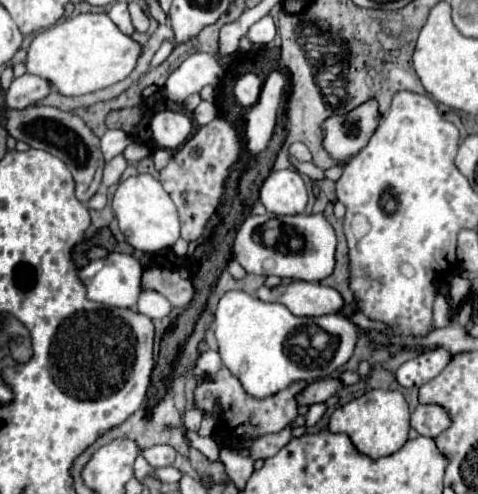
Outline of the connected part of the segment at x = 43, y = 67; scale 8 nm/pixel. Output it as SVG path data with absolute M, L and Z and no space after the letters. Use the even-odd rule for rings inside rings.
M78 14L32 38L26 54L26 72L48 80L62 96L82 96L124 80L134 70L140 52L140 44L130 36L122 36L108 14Z

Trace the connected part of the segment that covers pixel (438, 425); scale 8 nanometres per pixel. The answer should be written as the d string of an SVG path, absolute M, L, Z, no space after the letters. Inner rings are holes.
M432 404L432 406L418 406L412 414L410 426L420 434L428 438L436 438L450 426L450 416L444 408Z

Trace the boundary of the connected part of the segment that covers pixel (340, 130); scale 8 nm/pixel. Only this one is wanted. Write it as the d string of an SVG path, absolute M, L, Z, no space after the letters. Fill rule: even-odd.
M368 100L366 104L358 106L356 110L344 116L330 116L322 124L326 134L324 136L326 152L342 164L348 162L368 144L378 122L380 114L378 114L378 104L374 100Z

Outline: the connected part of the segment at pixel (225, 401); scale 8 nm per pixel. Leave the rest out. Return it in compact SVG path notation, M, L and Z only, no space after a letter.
M222 368L212 382L202 382L196 386L196 408L202 412L212 412L216 408L216 402L220 404L222 412L222 422L216 426L214 434L216 436L226 436L226 444L234 450L238 450L242 456L248 456L248 446L254 438L264 436L264 434L274 434L280 432L284 426L288 426L296 416L298 416L298 404L294 404L294 392L300 392L306 386L306 382L290 384L290 388L268 396L266 400L254 400L248 396L238 384L238 378L230 374L228 368Z

